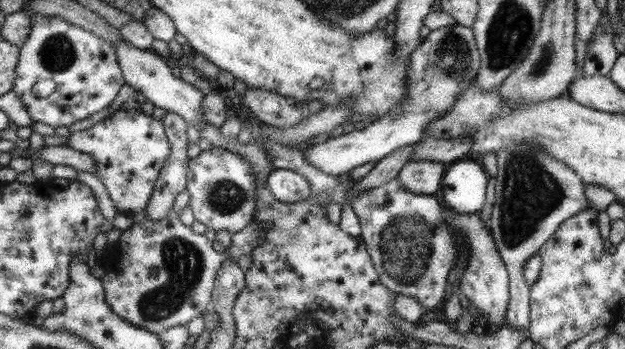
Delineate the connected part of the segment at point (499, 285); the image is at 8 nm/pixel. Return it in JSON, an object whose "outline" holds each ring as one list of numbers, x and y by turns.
{"outline":[[439,197,441,205,441,214,448,222,447,230,460,241,461,245,469,250,468,265,462,272,459,283,459,295,468,299,470,305,473,305,481,316,485,319,488,331,492,331,492,324,501,326,505,320,505,312,508,312,509,292,508,292,508,272,503,268,503,261,500,254,497,253,495,243,491,237,491,232,485,229,480,221,479,212,475,215,459,215,451,211,443,200]]}

